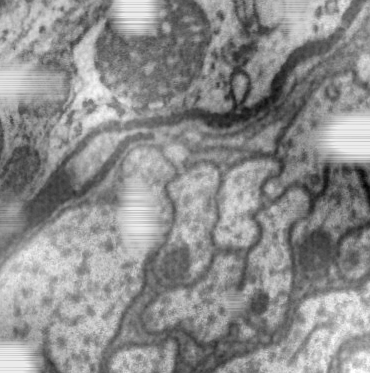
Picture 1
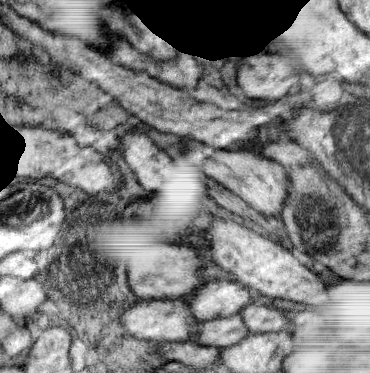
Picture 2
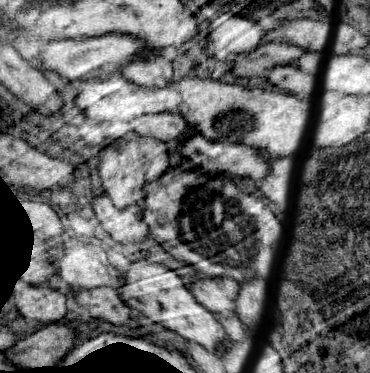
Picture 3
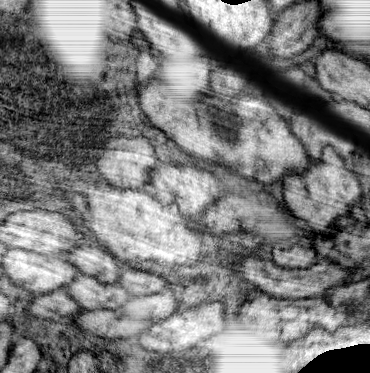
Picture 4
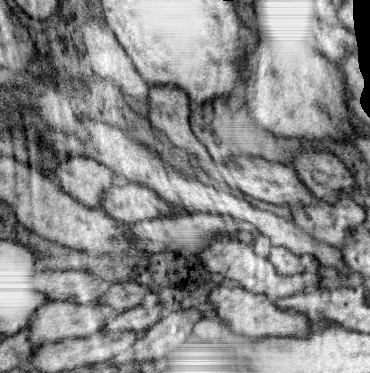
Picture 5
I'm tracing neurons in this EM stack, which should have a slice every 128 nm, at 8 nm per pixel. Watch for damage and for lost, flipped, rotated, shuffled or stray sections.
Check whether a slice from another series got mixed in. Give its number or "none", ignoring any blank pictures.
1

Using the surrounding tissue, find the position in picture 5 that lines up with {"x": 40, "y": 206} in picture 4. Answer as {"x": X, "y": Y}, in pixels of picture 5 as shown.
{"x": 38, "y": 227}

